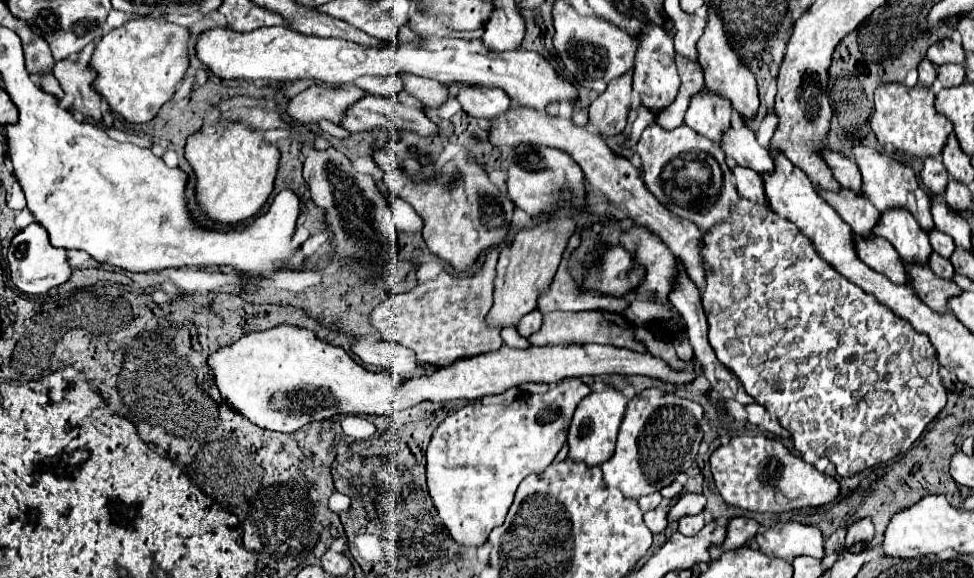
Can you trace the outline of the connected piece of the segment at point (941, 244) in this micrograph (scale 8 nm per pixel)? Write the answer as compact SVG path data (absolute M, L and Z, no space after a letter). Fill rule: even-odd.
M933 229L929 233L929 239L931 239L931 247L933 247L935 253L939 253L945 259L951 259L951 255L955 251L955 245L953 245L953 239L951 237L945 237L945 233Z

